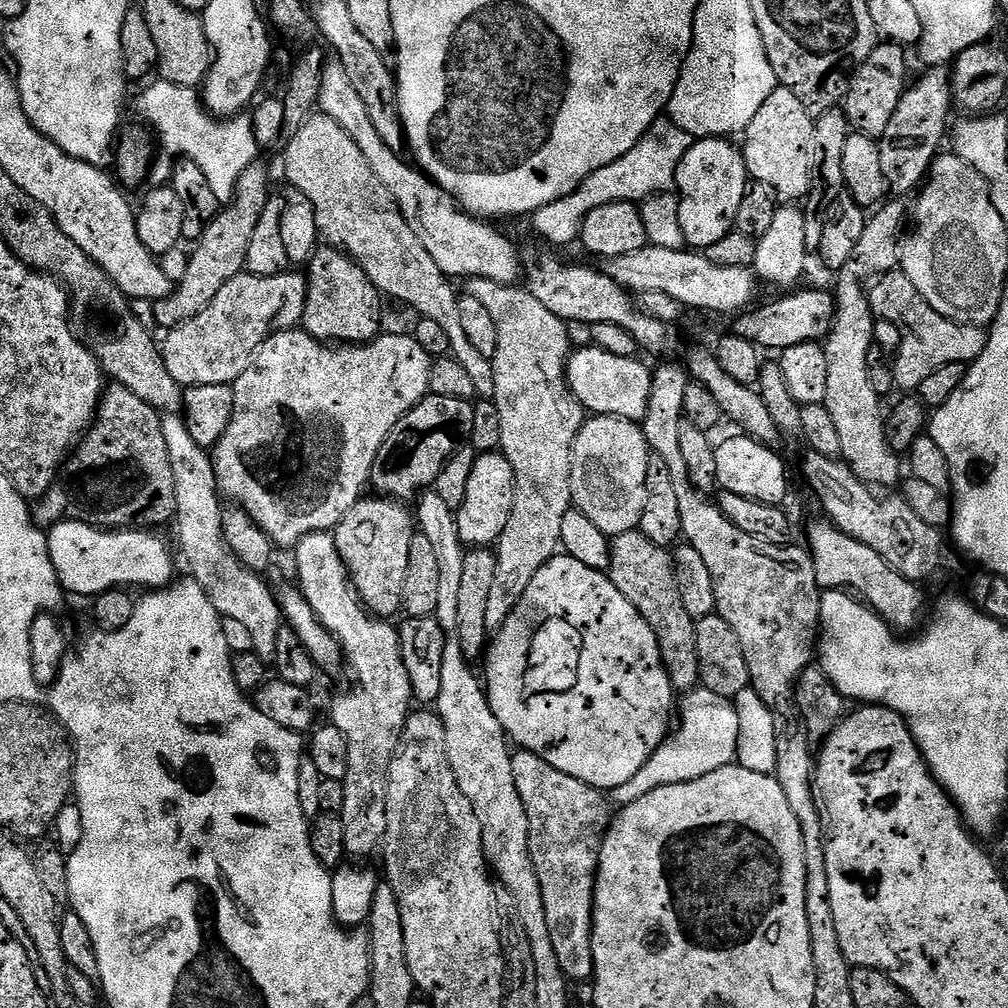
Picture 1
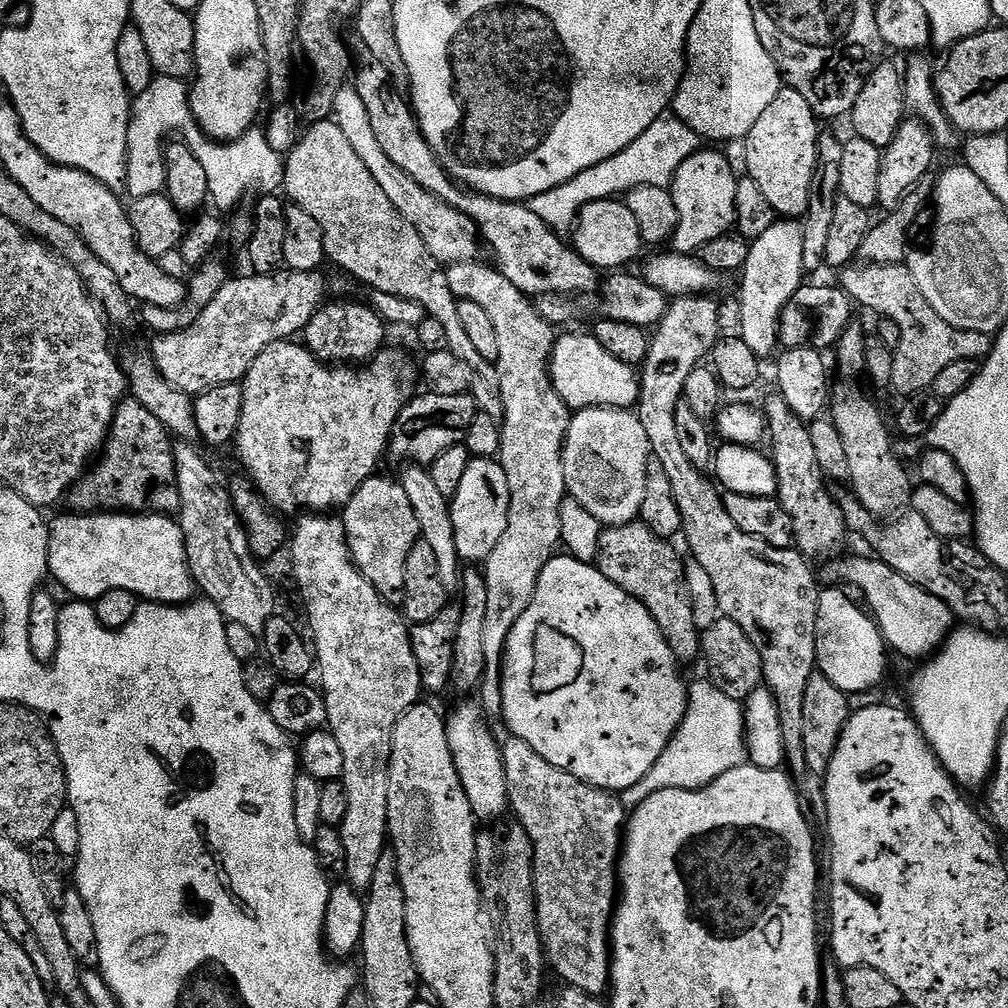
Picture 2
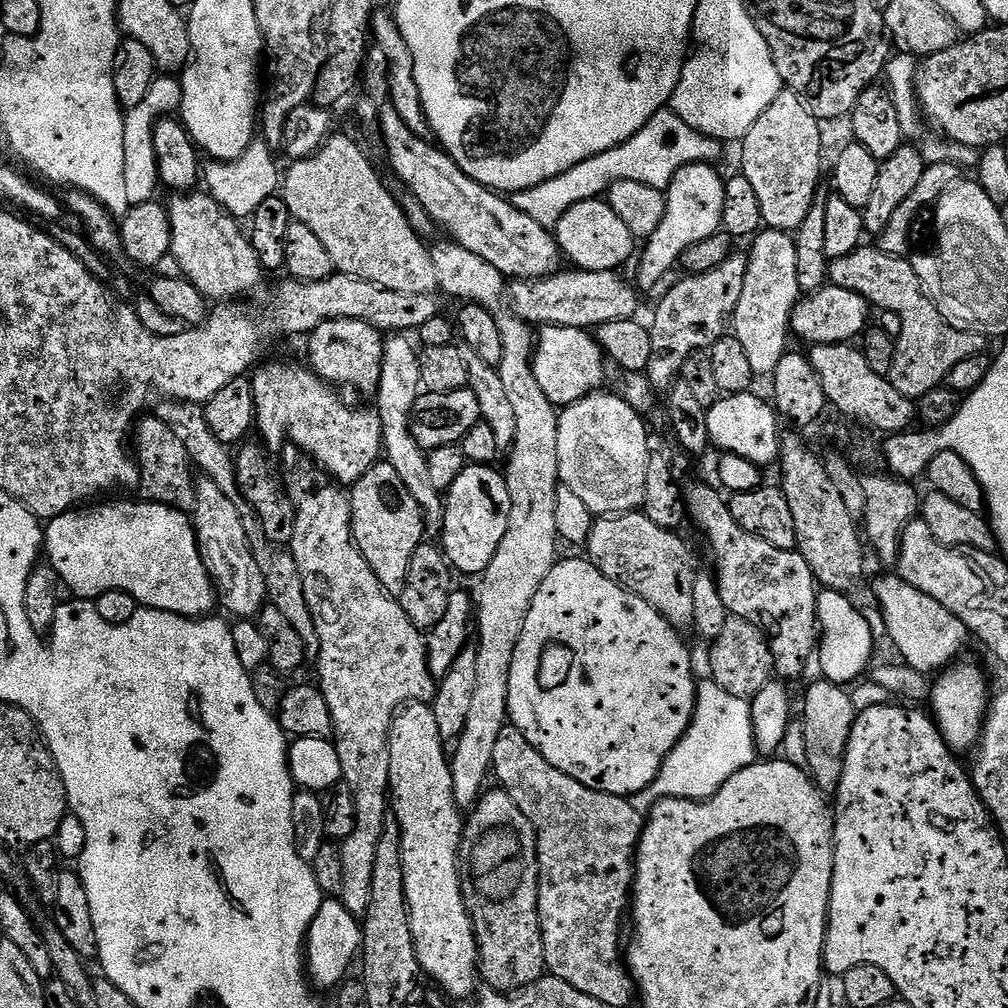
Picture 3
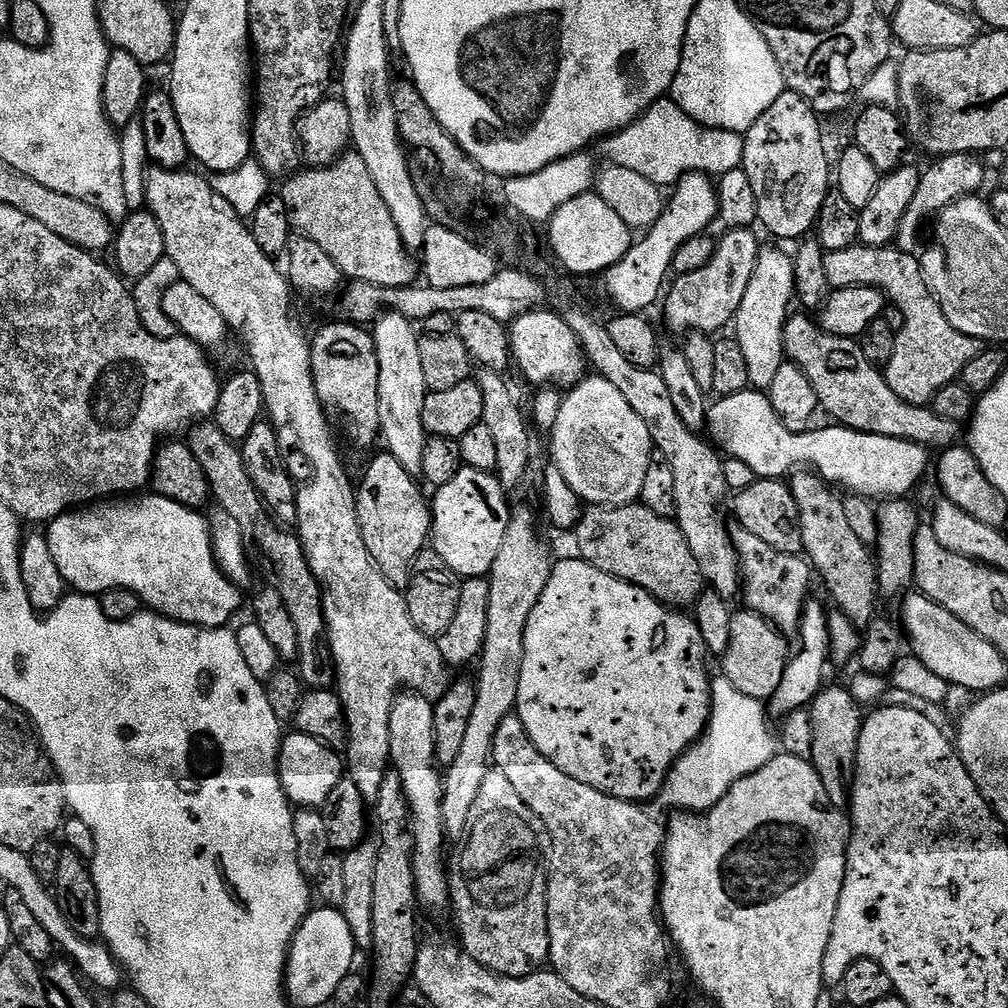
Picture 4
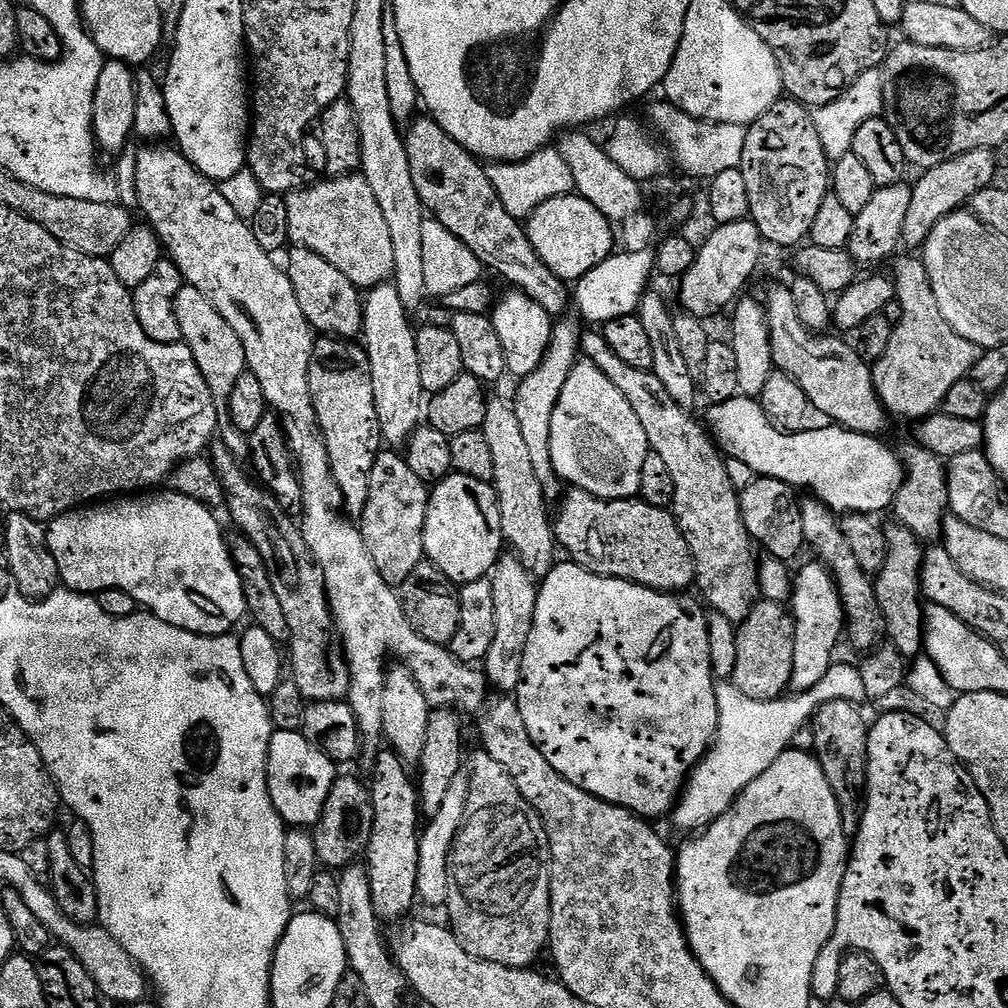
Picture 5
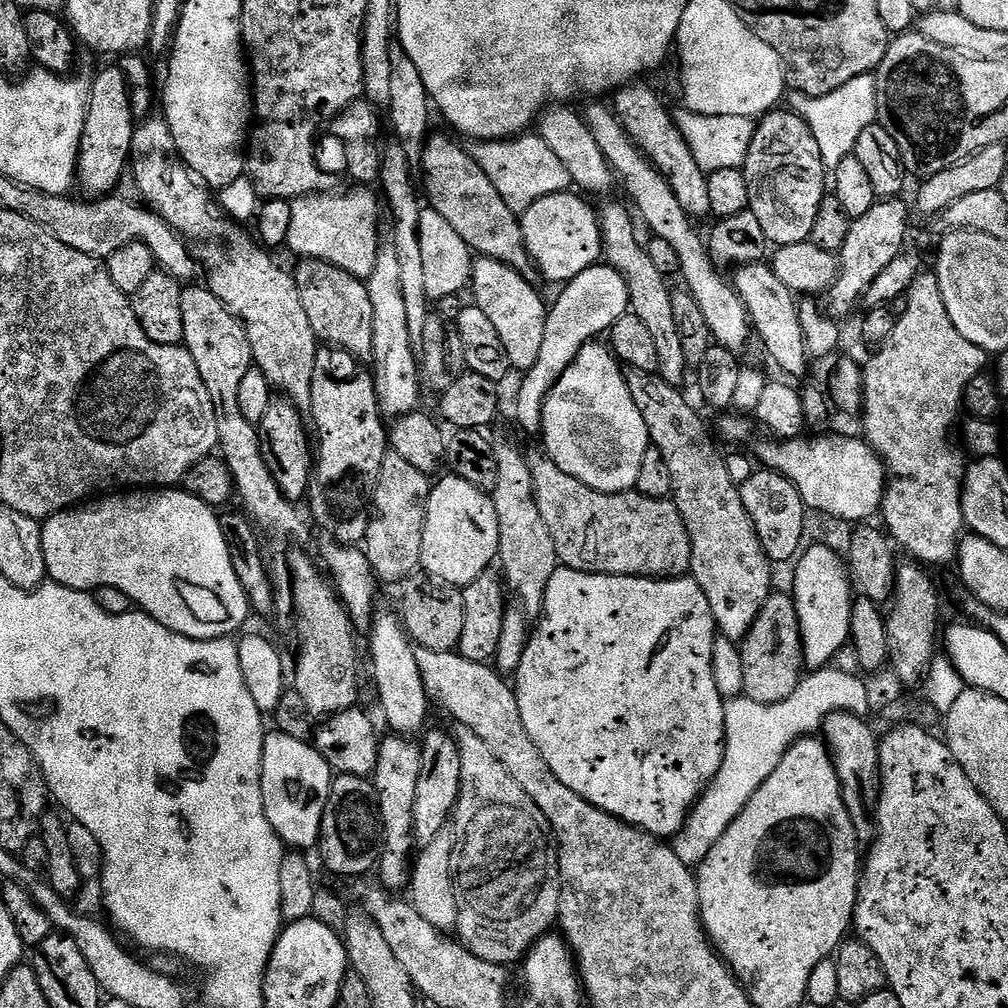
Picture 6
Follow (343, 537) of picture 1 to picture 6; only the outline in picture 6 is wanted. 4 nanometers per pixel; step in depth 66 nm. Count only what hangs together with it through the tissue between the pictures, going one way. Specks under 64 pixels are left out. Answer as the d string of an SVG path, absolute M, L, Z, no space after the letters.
M385 455L376 479L376 489L372 492L368 529L362 545L373 573L383 583L385 580L388 584L399 585L420 568L424 506L428 503L429 491L429 473L414 470L414 466L410 466L410 462L405 462L400 456Z

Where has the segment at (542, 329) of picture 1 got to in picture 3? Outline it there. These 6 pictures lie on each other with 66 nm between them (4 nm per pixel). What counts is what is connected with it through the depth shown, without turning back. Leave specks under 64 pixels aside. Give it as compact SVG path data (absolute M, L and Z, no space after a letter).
M447 242L448 244L440 244L437 248L431 249L432 261L434 262L434 274L438 274L438 282L440 283L439 291L445 297L453 296L454 299L460 300L459 302L467 302L470 304L480 304L484 308L489 308L490 311L496 313L496 321L498 322L498 330L502 333L502 362L498 369L500 377L502 378L502 386L506 389L506 398L510 398L510 403L514 409L514 442L512 443L508 456L508 468L504 472L504 481L508 484L510 490L510 522L506 530L506 538L502 538L502 546L498 546L498 554L494 554L494 562L490 562L490 566L484 571L480 584L480 600L478 596L478 603L474 608L474 628L478 633L480 632L480 644L475 645L476 653L478 654L478 675L476 681L476 688L474 690L474 699L470 706L470 715L466 718L466 726L462 730L459 740L455 741L453 751L450 756L450 763L452 765L452 777L454 778L454 798L456 804L461 810L471 810L476 807L482 793L485 791L484 778L489 776L490 769L492 768L492 759L494 758L494 746L498 742L498 738L502 734L502 730L509 723L508 718L508 699L510 698L510 672L511 666L514 662L514 650L518 646L518 638L522 638L522 626L526 622L526 614L530 614L530 606L534 602L534 594L538 594L538 586L542 586L542 582L546 582L546 574L550 574L550 570L558 563L558 555L556 556L556 544L558 545L558 537L556 535L556 527L554 526L554 506L556 505L556 495L558 490L562 487L560 483L560 471L558 470L558 422L560 421L558 415L557 405L550 402L550 398L546 398L546 394L542 394L542 386L538 386L538 382L534 378L534 370L532 369L532 353L534 351L534 328L528 321L518 318L516 313L512 311L511 307L506 306L506 278L498 270L494 270L494 266L490 266L490 262L486 262L486 258L478 258L478 254L470 254L470 250L466 250L461 244L455 242Z

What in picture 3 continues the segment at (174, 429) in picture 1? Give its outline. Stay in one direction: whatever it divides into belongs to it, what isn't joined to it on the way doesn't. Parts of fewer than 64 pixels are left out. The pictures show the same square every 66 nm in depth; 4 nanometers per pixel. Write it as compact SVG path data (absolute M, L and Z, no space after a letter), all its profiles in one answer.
M200 478L196 480L196 505L192 508L190 519L196 530L202 562L212 580L212 587L216 589L219 607L224 607L232 618L259 617L269 603L266 578L262 570L258 570L258 562L254 562L238 506L234 506L234 502L230 502L230 498L214 486L214 482Z

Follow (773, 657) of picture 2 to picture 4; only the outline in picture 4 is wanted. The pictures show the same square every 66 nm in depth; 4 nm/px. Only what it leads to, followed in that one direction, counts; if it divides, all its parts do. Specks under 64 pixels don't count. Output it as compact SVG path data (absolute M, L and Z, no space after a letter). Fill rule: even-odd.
M752 228L725 231L725 236L719 237L713 257L706 262L706 266L693 273L677 275L671 281L662 300L664 320L670 331L680 332L679 334L720 334L716 332L722 331L727 324L729 327L735 321L736 311L738 306L742 306L746 286L750 286L750 277L754 274L754 266L758 266L762 251L762 243L760 244L754 233ZM729 523L728 533L740 559L743 607L749 612L765 616L774 627L785 634L799 633L804 619L804 605L810 599L808 583L812 578L814 580L814 572L809 561L803 555L782 554L774 550L774 546L766 546L766 542L761 542L741 524Z

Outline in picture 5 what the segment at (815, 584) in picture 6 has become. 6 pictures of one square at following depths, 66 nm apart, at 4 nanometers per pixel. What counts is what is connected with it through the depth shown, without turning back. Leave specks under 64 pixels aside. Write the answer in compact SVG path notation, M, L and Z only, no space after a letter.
M814 562L814 564L806 565L801 572L795 573L790 611L796 619L794 670L790 688L793 693L805 692L818 686L818 682L826 678L826 670L830 670L837 659L836 647L840 644L840 636L842 640L846 632L840 588L827 565Z

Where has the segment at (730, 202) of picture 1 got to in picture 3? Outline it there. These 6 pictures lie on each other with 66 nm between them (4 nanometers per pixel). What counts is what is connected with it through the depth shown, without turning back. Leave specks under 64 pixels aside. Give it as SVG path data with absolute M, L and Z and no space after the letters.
M687 164L674 174L664 198L668 212L658 230L647 237L645 244L648 245L640 256L640 273L634 276L641 289L654 287L672 267L676 268L688 247L721 231L725 177L719 176L716 170L711 164Z

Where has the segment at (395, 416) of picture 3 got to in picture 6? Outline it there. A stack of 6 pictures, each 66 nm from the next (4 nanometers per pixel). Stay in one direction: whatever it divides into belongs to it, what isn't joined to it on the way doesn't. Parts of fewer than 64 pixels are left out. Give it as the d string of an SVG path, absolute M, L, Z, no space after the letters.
M383 245L376 255L374 270L366 278L366 286L373 309L374 342L370 366L375 382L376 400L383 417L403 418L419 407L420 379L418 360L410 342L412 326L406 316L400 265L391 245Z

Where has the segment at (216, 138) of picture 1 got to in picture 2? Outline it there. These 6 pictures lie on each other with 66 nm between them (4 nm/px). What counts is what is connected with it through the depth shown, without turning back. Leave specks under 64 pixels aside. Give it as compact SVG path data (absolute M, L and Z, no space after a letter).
M157 75L155 80L150 82L150 86L146 86L146 90L142 90L139 94L133 99L132 102L132 113L130 114L130 126L128 127L128 133L126 134L126 142L128 143L128 183L126 185L126 192L129 192L129 197L132 198L146 198L149 194L154 191L153 185L148 185L148 175L151 172L156 172L156 174L163 173L164 171L164 161L162 159L162 141L167 132L176 132L172 134L184 134L180 132L192 132L189 136L186 136L186 142L190 146L190 150L194 150L194 154L198 154L198 162L202 162L202 166L206 170L206 179L210 181L210 200L214 205L217 204L218 207L221 208L224 212L232 212L235 213L240 203L243 202L244 199L247 198L251 192L260 192L259 194L276 194L283 189L284 186L284 161L285 157L278 150L273 150L270 147L270 142L266 138L266 134L264 133L263 127L254 126L250 130L246 130L246 134L242 134L242 138L238 138L237 140L229 140L227 142L221 142L219 140L213 140L206 133L197 130L198 125L195 120L192 118L192 106L190 103L190 88L184 80L175 80L174 78L170 78L169 76L161 76Z

